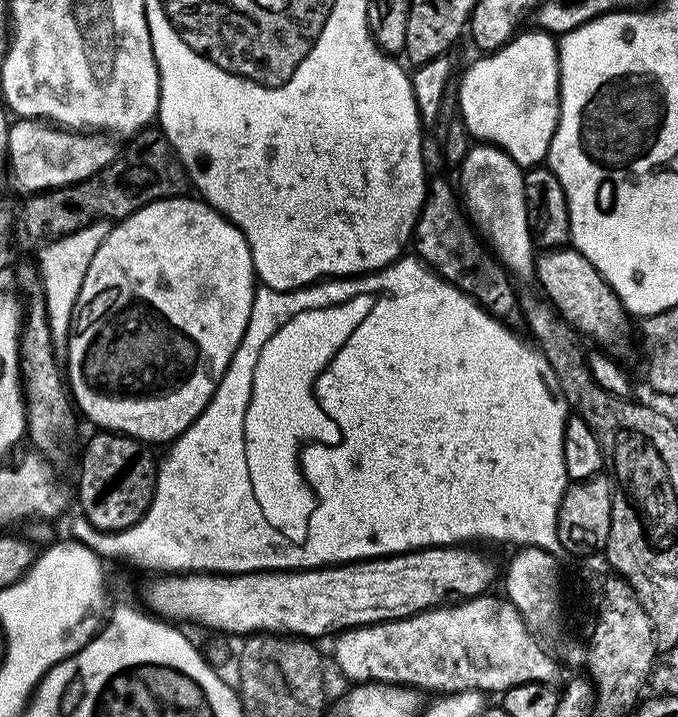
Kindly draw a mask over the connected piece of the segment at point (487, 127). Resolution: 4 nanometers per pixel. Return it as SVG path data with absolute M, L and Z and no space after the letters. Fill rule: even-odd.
M543 30L531 31L521 31L519 34L513 36L503 48L500 48L497 52L481 55L479 57L481 60L474 61L465 70L464 77L460 80L460 112L458 112L459 119L463 120L465 126L468 128L469 137L475 138L480 142L495 144L497 148L504 149L504 152L510 158L514 158L517 166L525 170L543 165L547 161L550 142L554 138L554 130L560 121L560 53L558 51L558 44L549 33Z

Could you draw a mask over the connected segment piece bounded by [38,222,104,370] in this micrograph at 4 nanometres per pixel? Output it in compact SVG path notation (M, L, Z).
M96 222L83 229L83 232L72 233L57 241L51 241L45 247L47 250L40 256L40 264L38 263L54 360L62 370L67 369L69 364L69 338L78 308L82 282L85 281L86 270L89 269L89 264L103 241L104 229L102 230L101 227L103 225Z

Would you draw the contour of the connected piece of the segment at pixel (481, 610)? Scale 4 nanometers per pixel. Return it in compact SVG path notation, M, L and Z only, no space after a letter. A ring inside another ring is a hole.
M500 594L499 596L492 595L475 596L472 600L462 600L439 608L429 608L427 612L420 612L416 616L407 616L401 620L387 620L385 624L369 624L366 628L347 629L335 637L336 645L333 646L332 652L336 655L336 664L340 667L341 674L349 676L352 682L403 684L417 690L429 688L430 691L436 692L432 694L447 694L449 692L463 692L465 690L475 690L485 694L491 694L491 692L503 694L510 691L514 686L522 686L523 684L555 685L557 683L556 679L560 676L560 668L556 665L555 658L536 641L536 638L538 638L537 633L528 627L523 614L512 605L511 601Z

